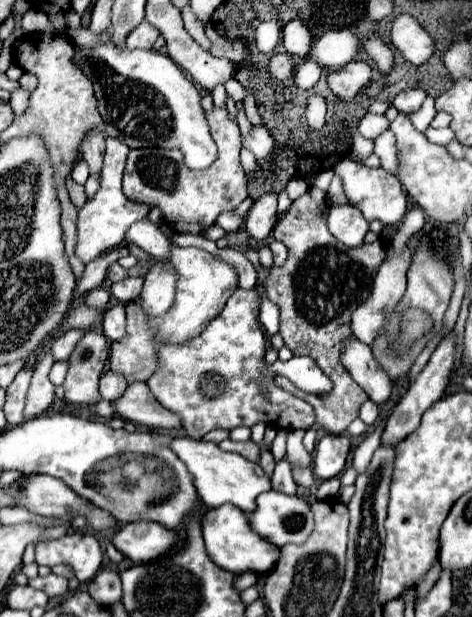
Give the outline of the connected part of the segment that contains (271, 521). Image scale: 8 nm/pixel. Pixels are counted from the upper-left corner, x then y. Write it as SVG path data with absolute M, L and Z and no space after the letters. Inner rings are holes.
M264 492L260 494L260 498L256 500L258 508L256 512L248 514L252 528L262 534L262 538L266 538L268 542L276 544L276 546L284 546L284 544L302 544L308 540L308 536L314 530L314 516L310 510L310 504L298 496L288 496L288 494L280 494L280 492Z

